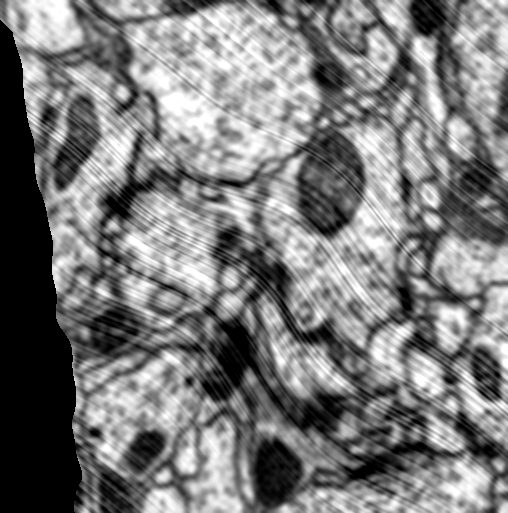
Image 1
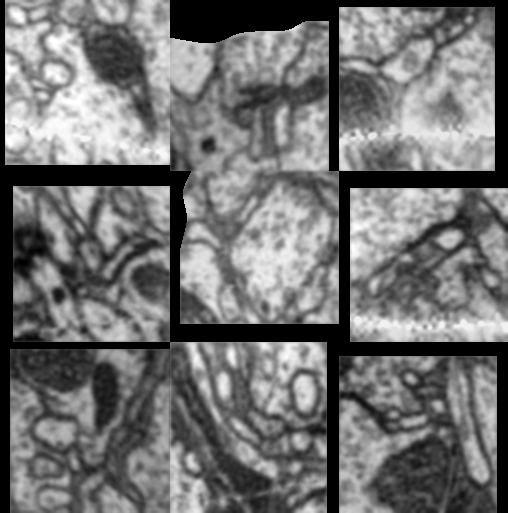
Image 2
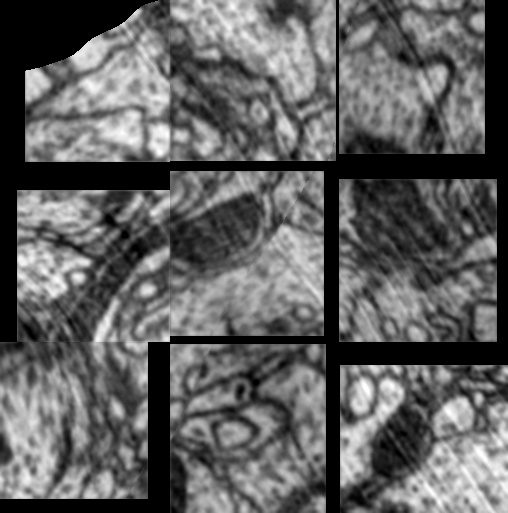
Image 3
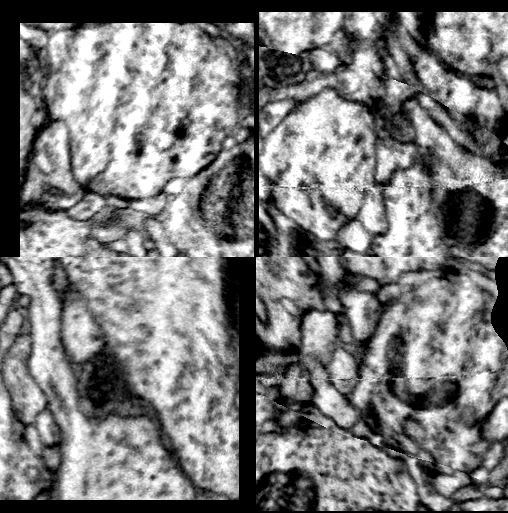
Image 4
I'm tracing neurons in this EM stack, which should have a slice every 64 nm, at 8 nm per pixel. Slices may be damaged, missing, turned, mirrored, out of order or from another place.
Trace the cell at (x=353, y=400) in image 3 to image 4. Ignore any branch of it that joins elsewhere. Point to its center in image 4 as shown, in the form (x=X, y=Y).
(x=49, y=431)

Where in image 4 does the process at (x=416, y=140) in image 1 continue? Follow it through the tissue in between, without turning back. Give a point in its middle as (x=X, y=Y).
(x=26, y=398)

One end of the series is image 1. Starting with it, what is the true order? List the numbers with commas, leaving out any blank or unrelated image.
1, 4, 2, 3

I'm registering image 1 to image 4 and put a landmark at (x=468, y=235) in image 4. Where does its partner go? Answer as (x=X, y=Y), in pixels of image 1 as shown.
(x=274, y=492)

